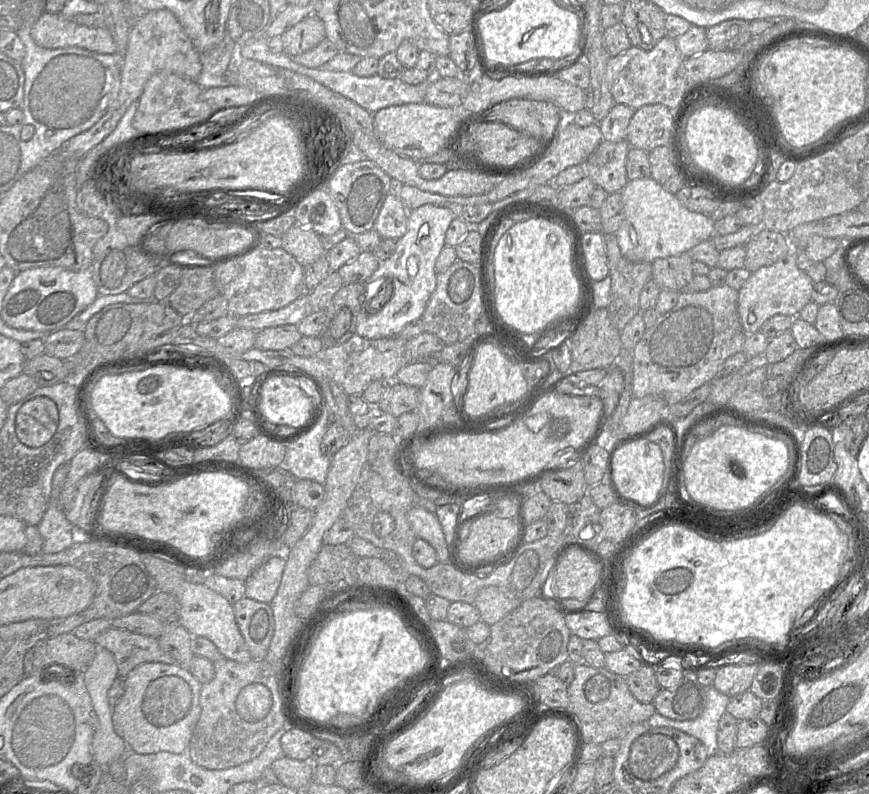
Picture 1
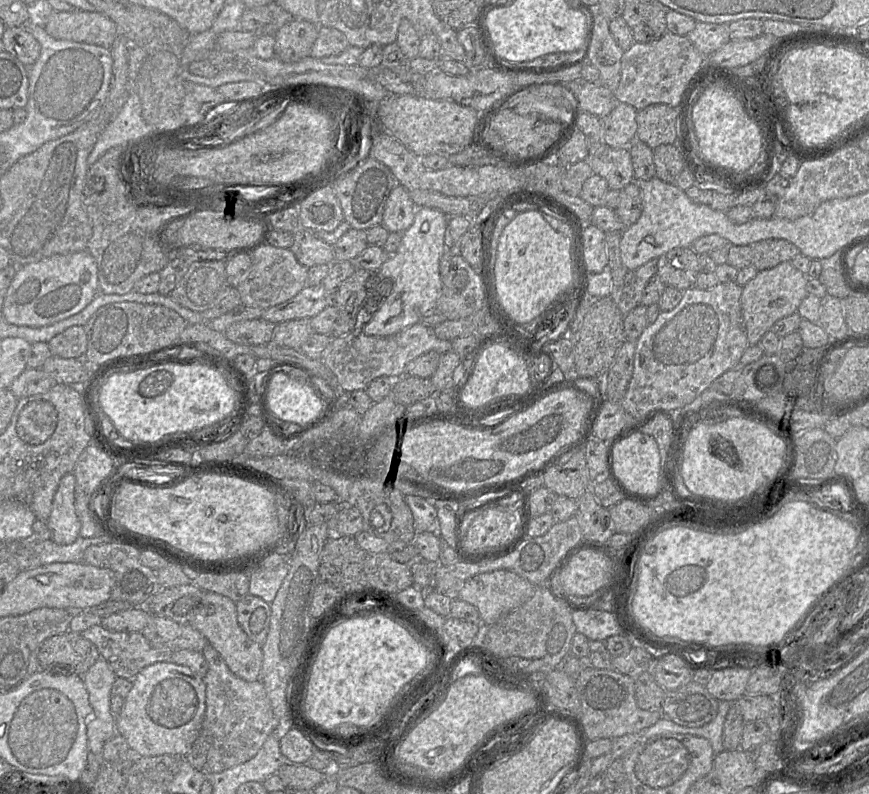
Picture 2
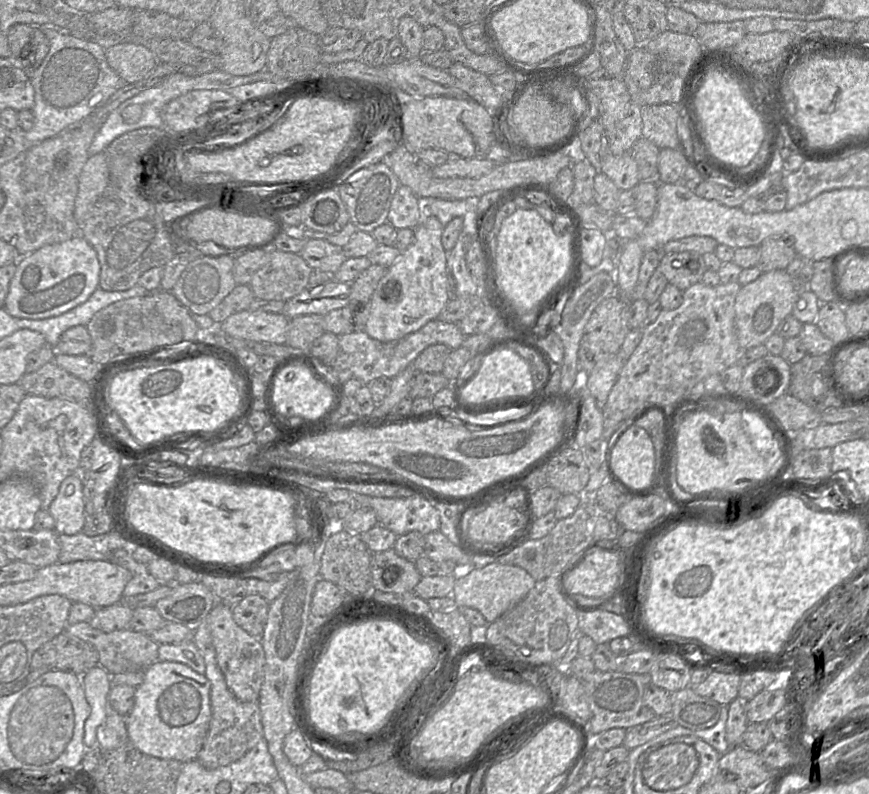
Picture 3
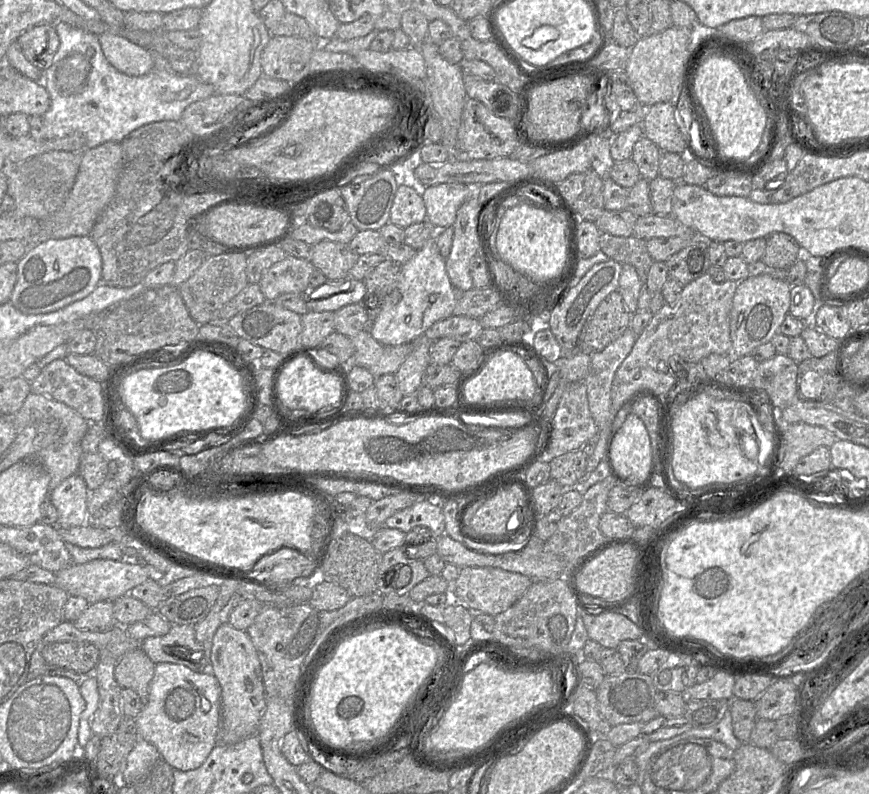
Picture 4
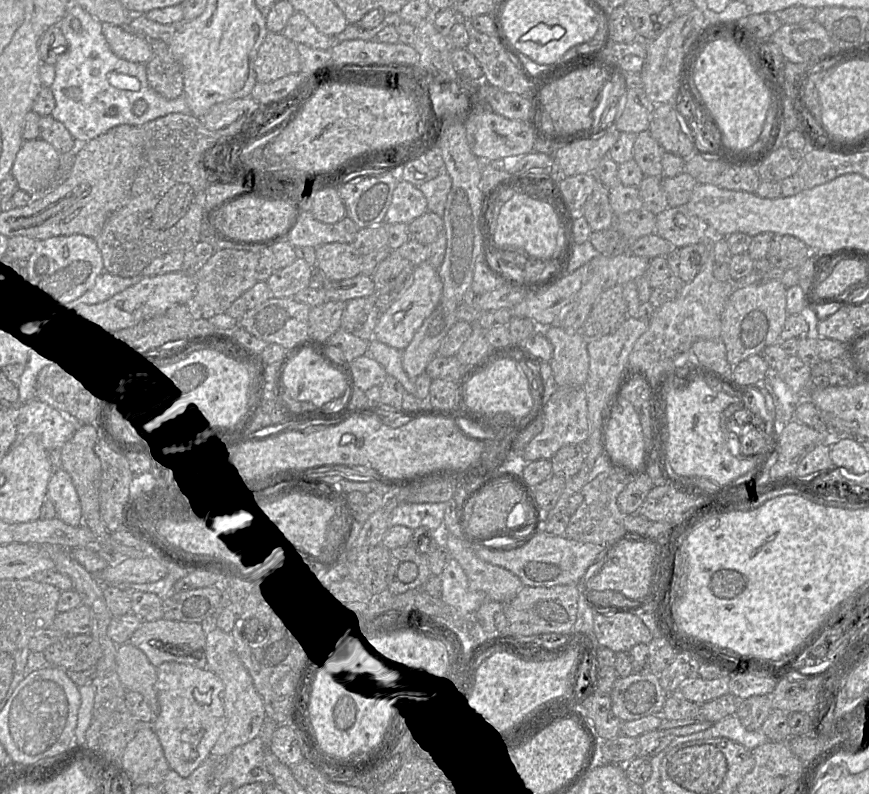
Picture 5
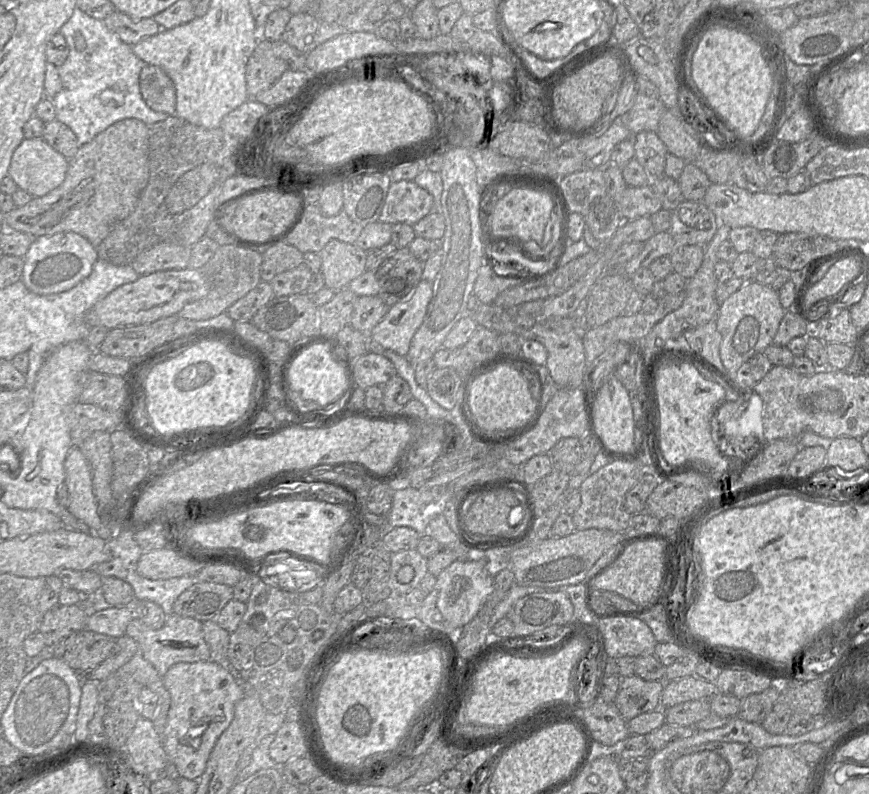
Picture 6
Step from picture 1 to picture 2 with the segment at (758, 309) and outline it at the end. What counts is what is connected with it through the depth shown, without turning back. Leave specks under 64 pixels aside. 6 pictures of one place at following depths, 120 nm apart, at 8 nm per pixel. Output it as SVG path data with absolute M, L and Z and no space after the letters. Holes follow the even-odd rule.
M784 261L770 269L758 271L756 276L742 288L740 306L748 346L759 343L778 320L797 312L802 300L808 295L808 277L796 269L791 261Z

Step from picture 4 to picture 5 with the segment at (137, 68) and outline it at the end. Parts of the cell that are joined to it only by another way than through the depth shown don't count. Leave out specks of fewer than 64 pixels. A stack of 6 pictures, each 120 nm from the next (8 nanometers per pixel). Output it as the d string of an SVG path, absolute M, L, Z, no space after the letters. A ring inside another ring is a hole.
M103 24L103 34L112 50L119 58L132 62L147 64L152 57L148 39L125 31L122 27Z

